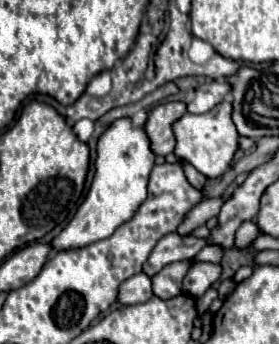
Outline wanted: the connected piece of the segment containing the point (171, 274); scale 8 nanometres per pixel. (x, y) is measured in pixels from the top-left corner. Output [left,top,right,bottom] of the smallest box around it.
[152,261,192,299]

